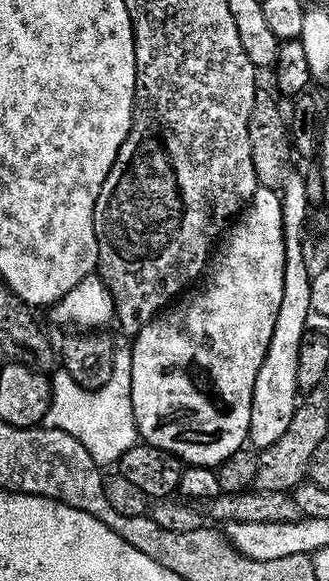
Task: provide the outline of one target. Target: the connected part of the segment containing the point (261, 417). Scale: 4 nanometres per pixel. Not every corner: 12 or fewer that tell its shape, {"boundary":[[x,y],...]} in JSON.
{"boundary":[[287,173],[284,304],[252,400],[249,445],[267,450],[300,409],[308,333],[308,182]]}

